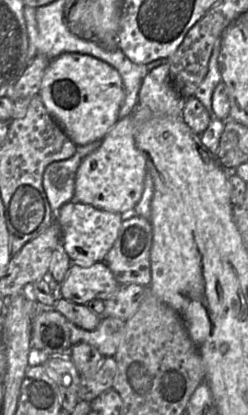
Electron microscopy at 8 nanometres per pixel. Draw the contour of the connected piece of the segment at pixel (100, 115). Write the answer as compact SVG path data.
M67 52L51 59L39 95L65 134L80 146L101 140L119 120L125 88L118 71L108 63L91 55Z

